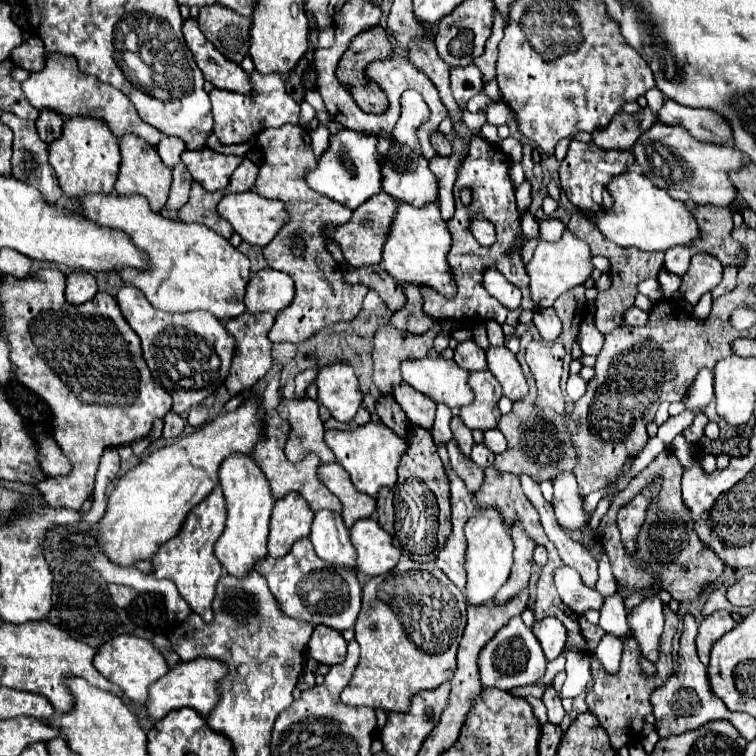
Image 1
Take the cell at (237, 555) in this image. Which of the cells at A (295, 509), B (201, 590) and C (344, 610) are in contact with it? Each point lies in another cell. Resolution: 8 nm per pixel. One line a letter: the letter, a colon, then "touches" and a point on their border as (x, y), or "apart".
A: touches (268, 527)
B: touches (222, 530)
C: touches (257, 559)

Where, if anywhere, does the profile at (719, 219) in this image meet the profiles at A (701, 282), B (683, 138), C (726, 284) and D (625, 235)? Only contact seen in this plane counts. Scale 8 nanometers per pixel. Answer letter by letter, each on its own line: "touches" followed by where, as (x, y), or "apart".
A: touches (710, 255)
B: touches (710, 204)
C: touches (731, 265)
D: touches (696, 225)

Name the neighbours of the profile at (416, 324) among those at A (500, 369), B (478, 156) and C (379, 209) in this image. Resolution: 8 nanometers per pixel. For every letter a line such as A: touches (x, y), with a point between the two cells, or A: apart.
A: apart
B: touches (421, 305)
C: apart

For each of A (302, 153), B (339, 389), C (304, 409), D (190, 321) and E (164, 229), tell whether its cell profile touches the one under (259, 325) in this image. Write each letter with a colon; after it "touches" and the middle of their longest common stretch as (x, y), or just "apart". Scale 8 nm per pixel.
A: touches (270, 328)
B: apart
C: apart
D: touches (232, 354)
E: touches (236, 316)

